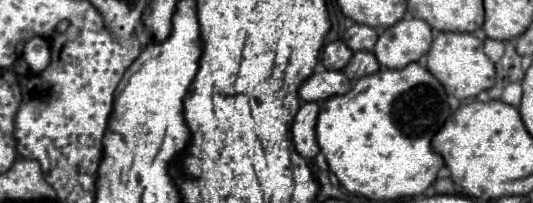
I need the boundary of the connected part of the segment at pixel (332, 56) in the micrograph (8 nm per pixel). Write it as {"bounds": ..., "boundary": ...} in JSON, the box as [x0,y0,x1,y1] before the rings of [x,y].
{"bounds":[322,40,352,70],"boundary":[[[342,40],[330,42],[322,52],[322,64],[328,70],[342,70],[350,58],[352,58],[352,50]]]}

